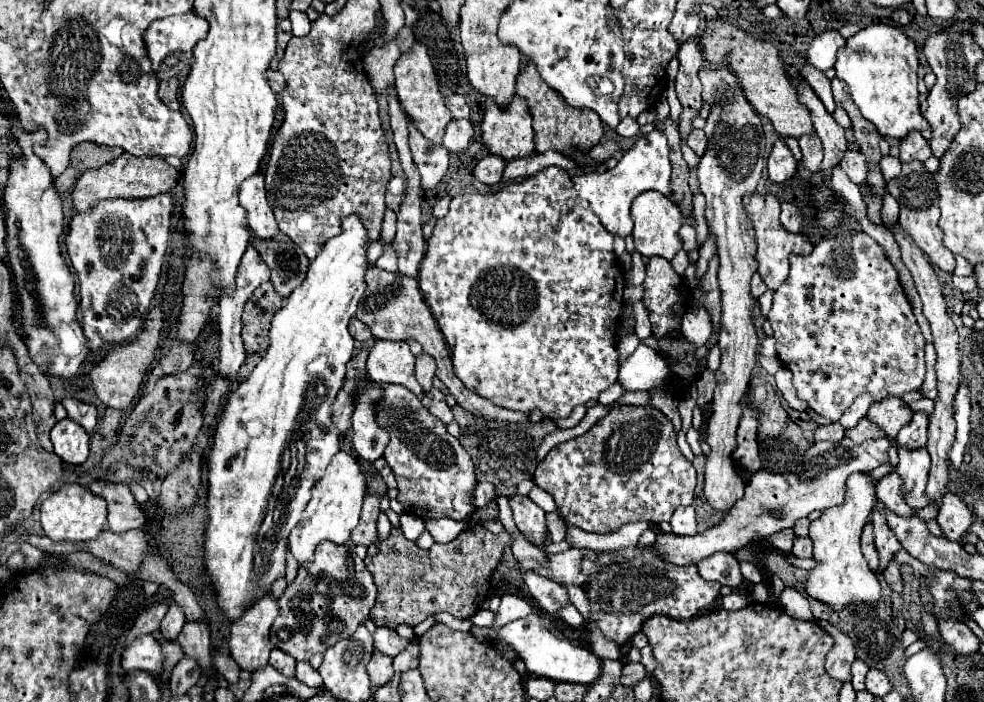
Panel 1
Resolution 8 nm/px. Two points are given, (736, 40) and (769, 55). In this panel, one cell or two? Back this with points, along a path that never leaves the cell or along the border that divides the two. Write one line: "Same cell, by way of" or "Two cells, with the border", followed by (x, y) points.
Same cell, by way of (753, 48)

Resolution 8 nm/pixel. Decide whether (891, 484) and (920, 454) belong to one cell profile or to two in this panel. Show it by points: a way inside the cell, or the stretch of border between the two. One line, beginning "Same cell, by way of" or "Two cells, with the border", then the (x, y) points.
Two cells, with the border (894, 471), (897, 471), (901, 475), (901, 478), (904, 482), (904, 491), (906, 491), (906, 499), (908, 503), (914, 508), (914, 511), (916, 511)

